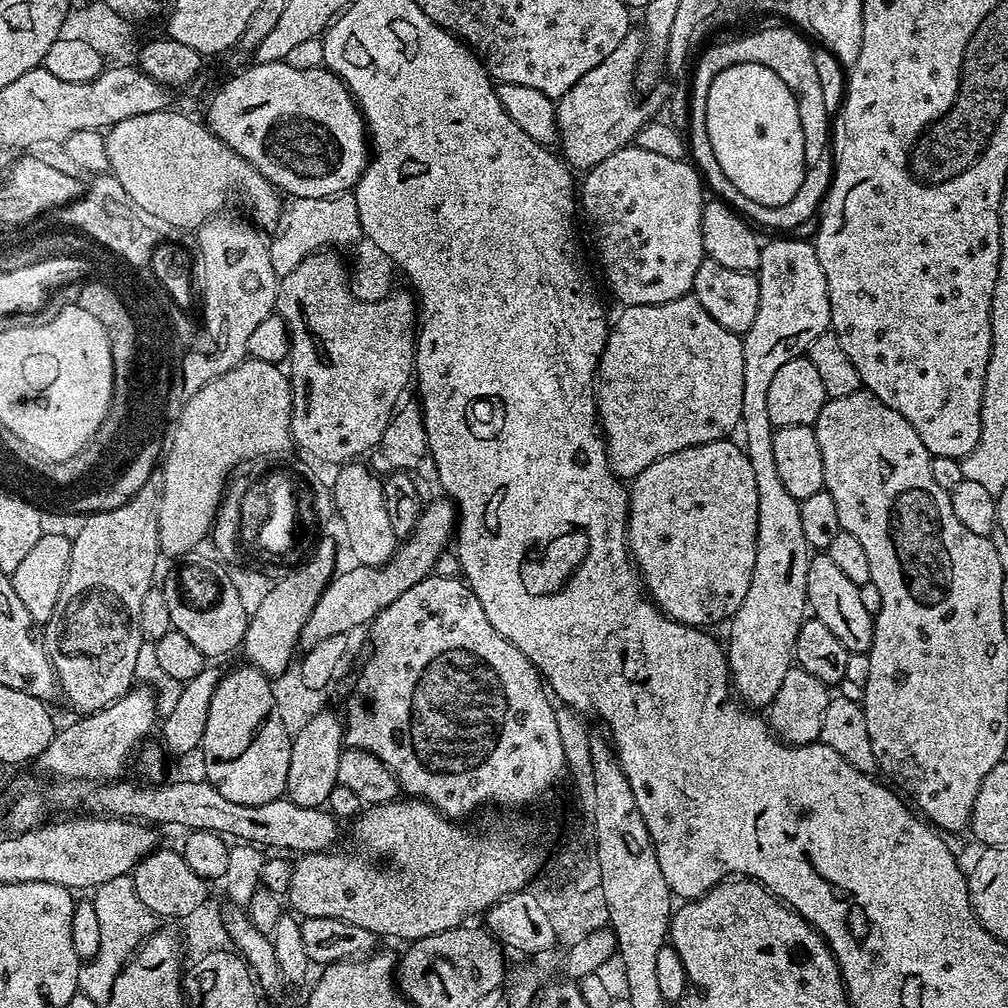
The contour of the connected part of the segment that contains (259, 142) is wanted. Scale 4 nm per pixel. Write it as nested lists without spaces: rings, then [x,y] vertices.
[[[286,62],[279,64],[257,64],[245,70],[241,76],[232,76],[225,82],[224,86],[213,96],[208,104],[208,120],[206,126],[214,135],[220,139],[230,150],[234,150],[250,166],[262,174],[275,186],[277,192],[292,200],[302,198],[330,198],[331,196],[342,196],[351,193],[355,189],[356,183],[360,180],[360,175],[364,173],[364,168],[370,159],[370,137],[366,131],[364,116],[360,113],[360,107],[356,104],[356,98],[349,92],[348,87],[342,83],[340,78],[327,68],[321,66],[310,70],[294,70]]]

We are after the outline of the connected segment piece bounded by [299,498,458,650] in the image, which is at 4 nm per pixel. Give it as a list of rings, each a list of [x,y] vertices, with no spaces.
[[[439,498],[432,505],[425,507],[420,514],[420,521],[411,536],[397,547],[387,565],[379,568],[353,567],[353,572],[341,571],[333,575],[331,583],[318,600],[306,626],[302,628],[299,647],[309,650],[318,646],[326,638],[348,636],[355,628],[371,625],[372,621],[390,602],[397,600],[406,590],[422,582],[437,571],[445,555],[444,547],[451,545],[458,528],[458,513],[451,500]]]

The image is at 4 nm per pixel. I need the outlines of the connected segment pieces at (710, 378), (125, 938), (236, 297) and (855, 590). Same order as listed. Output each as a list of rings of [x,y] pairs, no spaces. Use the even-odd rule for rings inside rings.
[[[694,298],[675,300],[666,305],[666,310],[624,310],[617,320],[609,327],[608,341],[604,347],[604,353],[600,359],[598,369],[598,383],[596,386],[596,414],[598,427],[604,438],[604,447],[608,458],[608,465],[612,473],[619,476],[621,481],[631,481],[646,466],[658,462],[658,458],[666,458],[678,450],[686,450],[690,446],[698,446],[706,442],[725,439],[731,428],[735,429],[740,423],[742,414],[742,362],[744,361],[744,345],[736,342],[732,344],[733,337],[725,333],[722,326],[712,324],[702,318],[704,311],[702,306]]]
[[[131,875],[106,882],[101,888],[95,889],[93,896],[96,897],[91,897],[90,902],[98,918],[98,934],[101,938],[98,941],[98,954],[94,954],[94,958],[77,971],[76,987],[79,995],[90,998],[97,1006],[103,1006],[110,998],[110,990],[118,974],[127,966],[136,949],[153,935],[154,917],[152,913],[145,912],[142,902],[138,902]]]
[[[223,216],[209,220],[194,234],[194,288],[204,295],[200,300],[204,333],[196,349],[186,353],[184,361],[178,364],[179,379],[180,376],[184,379],[185,397],[193,396],[202,386],[214,382],[214,378],[243,364],[248,356],[250,334],[254,334],[258,322],[273,315],[276,307],[278,278],[274,266],[270,266],[269,241],[263,240],[247,219],[231,220]]]
[[[816,554],[808,562],[808,608],[813,612],[815,619],[820,620],[846,646],[850,654],[867,653],[872,646],[872,626],[874,614],[866,610],[862,602],[860,585],[850,582],[850,578],[842,575],[842,570],[826,554]]]

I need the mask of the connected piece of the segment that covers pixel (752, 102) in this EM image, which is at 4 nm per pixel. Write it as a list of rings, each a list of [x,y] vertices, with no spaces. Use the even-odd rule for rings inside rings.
[[[735,64],[724,70],[722,74],[718,74],[714,78],[714,82],[710,84],[710,94],[706,94],[706,134],[710,138],[710,146],[712,147],[714,158],[718,162],[718,166],[722,166],[722,174],[728,180],[729,185],[735,191],[737,188],[746,199],[753,200],[754,203],[761,204],[764,208],[779,210],[784,204],[789,203],[794,198],[794,194],[798,194],[798,188],[802,184],[806,171],[802,123],[799,121],[795,93],[790,90],[790,86],[786,86],[786,82],[782,82],[782,78],[778,78],[778,74],[774,74],[774,70],[770,70],[766,66],[758,66],[757,64]]]

